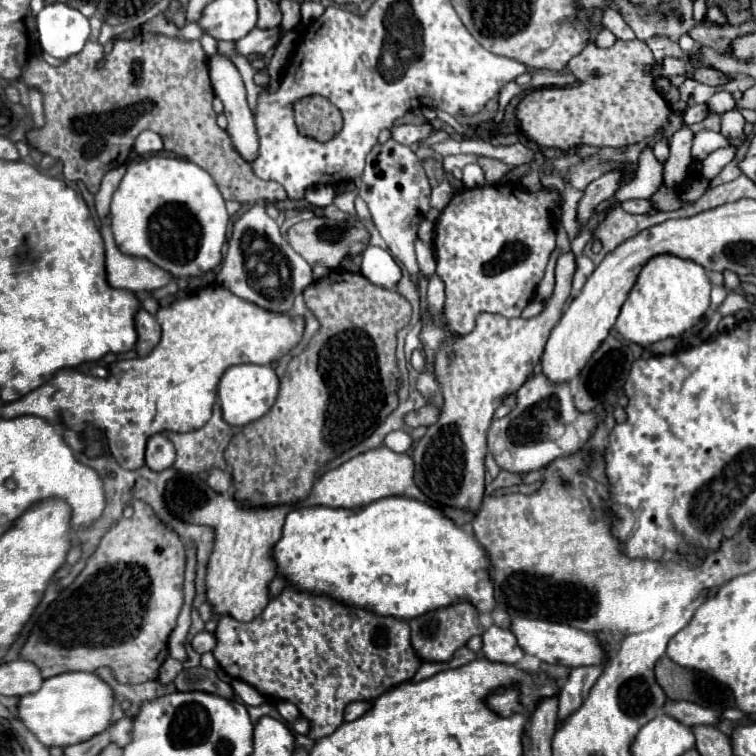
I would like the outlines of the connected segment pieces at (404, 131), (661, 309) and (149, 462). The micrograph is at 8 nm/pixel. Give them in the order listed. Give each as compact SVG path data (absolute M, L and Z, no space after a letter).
M425 123L425 125L397 125L391 129L391 139L399 141L401 145L411 145L411 143L423 141L431 133L433 131L431 131L429 123Z
M657 255L649 259L649 263L639 273L635 287L621 307L615 329L627 341L641 347L649 347L667 337L681 337L687 329L703 321L711 303L709 293L711 281L701 265L673 255Z
M157 433L147 441L147 453L145 453L145 465L153 471L163 471L169 469L175 461L175 447L171 441Z

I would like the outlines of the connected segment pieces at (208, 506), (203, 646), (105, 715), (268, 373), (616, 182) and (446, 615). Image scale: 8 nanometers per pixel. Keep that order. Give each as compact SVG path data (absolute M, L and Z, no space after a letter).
M177 475L173 481L169 481L165 489L165 501L171 513L181 517L183 521L209 525L215 529L215 549L209 557L209 567L207 567L207 599L215 607L215 611L221 615L231 615L237 621L255 619L269 603L269 583L277 575L277 561L273 559L273 547L283 533L283 521L291 511L291 507L289 505L257 507L257 509L241 507L235 499L227 499L215 493L197 475Z
M201 631L201 633L193 639L193 649L195 649L197 653L207 653L207 651L213 651L213 649L215 649L215 633Z
M61 673L55 675L51 679L45 679L43 687L37 693L25 695L19 701L19 717L25 723L25 727L45 745L45 747L67 747L67 745L75 745L81 741L91 739L93 735L105 731L111 723L111 715L113 715L113 689L109 683L105 683L101 677L97 677L95 673Z
M248 363L229 367L219 383L219 399L221 399L221 407L223 407L223 419L229 425L237 425L237 427L257 421L271 409L271 405L277 399L277 391L279 391L279 377L267 365Z
M611 169L607 173L603 173L599 179L591 181L579 201L577 207L577 223L583 225L591 219L595 207L603 201L607 201L609 197L613 197L613 193L617 191L617 187L621 185L621 173L617 169Z
M461 601L457 605L425 613L421 617L411 619L409 623L411 623L411 645L413 645L415 653L417 653L417 657L421 661L435 661L435 663L449 661L453 657L453 653L459 647L463 647L473 635L483 633L483 627L479 623L479 613L467 601Z

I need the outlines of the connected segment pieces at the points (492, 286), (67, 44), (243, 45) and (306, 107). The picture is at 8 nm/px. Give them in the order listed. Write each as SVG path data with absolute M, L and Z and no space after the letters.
M483 185L453 195L449 205L441 211L435 227L435 273L445 285L443 313L451 331L459 335L473 331L479 313L499 313L503 317L521 315L531 301L537 283L543 279L549 255L555 249L555 229L551 219L553 203L563 203L563 197L549 187L527 191L517 185Z
M53 3L39 11L37 33L43 53L65 61L83 49L91 29L83 13L63 3Z
M255 27L249 35L235 41L237 43L237 53L245 55L245 57L251 55L251 53L265 55L269 49L273 49L279 43L279 39L281 39L281 27L275 27L275 29Z
M319 95L301 99L295 105L295 119L299 133L317 141L333 139L343 127L341 111L331 101Z

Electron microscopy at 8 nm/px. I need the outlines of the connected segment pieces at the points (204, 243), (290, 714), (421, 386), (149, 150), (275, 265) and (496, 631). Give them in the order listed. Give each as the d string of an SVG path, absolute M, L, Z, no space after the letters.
M153 155L139 163L127 165L127 173L111 201L111 229L119 249L125 255L149 259L157 267L171 271L173 277L179 275L195 277L219 265L227 223L229 215L225 209L225 199L221 197L211 175L203 171L199 165L179 157Z
M287 701L277 703L277 709L279 709L281 717L283 717L285 721L289 721L289 723L293 723L293 721L299 717L299 709L295 709L295 705L291 705L291 703L287 703Z
M423 373L423 375L419 377L419 381L417 381L417 389L421 391L421 395L425 395L427 399L431 399L433 393L439 391L439 385L437 385L435 375L427 375L427 373Z
M143 131L143 133L137 137L133 149L135 149L139 155L153 155L153 153L157 153L157 151L163 149L163 141L161 141L161 137L159 137L157 133L153 133L153 131Z
M253 205L233 223L229 249L217 281L231 293L257 303L259 307L287 313L293 307L293 299L315 279L311 265L291 249L287 239L281 235L275 219L267 215L265 207Z
M497 625L489 627L483 633L483 655L495 663L519 663L523 659L523 649L517 643L517 637L509 629Z

